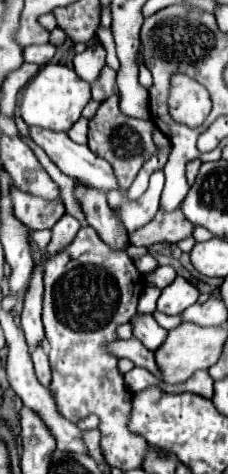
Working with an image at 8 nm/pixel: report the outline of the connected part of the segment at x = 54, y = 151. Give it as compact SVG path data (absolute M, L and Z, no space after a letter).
M28 126L28 132L30 132L30 138L48 154L48 158L50 158L64 174L68 174L70 178L80 180L80 182L86 182L86 184L90 184L90 186L96 186L96 188L100 188L102 192L108 192L108 190L112 190L112 188L120 190L118 184L116 184L116 176L114 176L112 166L110 166L104 158L92 154L88 146L80 146L80 144L72 142L66 132L52 132L52 130L44 130L44 128L40 128L40 126Z

